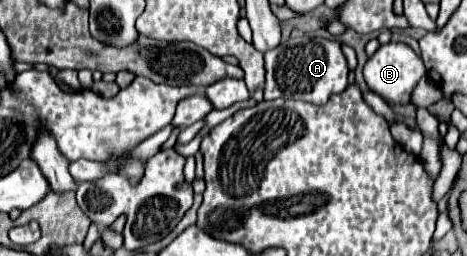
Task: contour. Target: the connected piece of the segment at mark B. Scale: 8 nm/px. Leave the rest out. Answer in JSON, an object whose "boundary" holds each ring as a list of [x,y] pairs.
{"boundary":[[[387,43],[381,45],[373,57],[367,59],[363,67],[365,81],[373,93],[377,93],[381,99],[385,99],[391,105],[409,105],[411,93],[417,87],[417,83],[427,75],[425,65],[421,57],[407,45],[407,43]]]}

